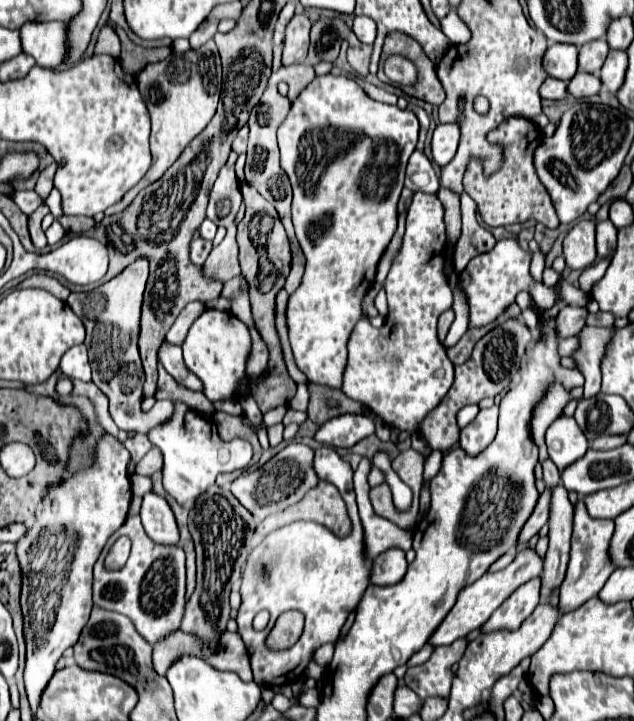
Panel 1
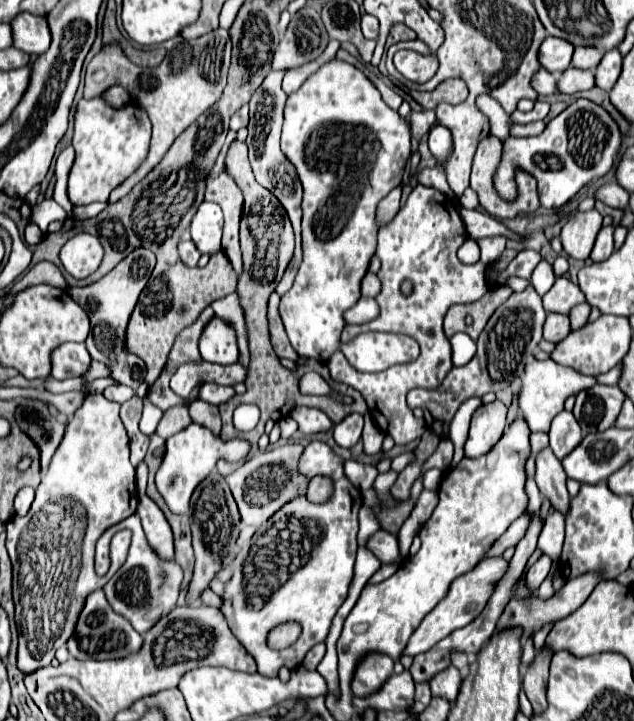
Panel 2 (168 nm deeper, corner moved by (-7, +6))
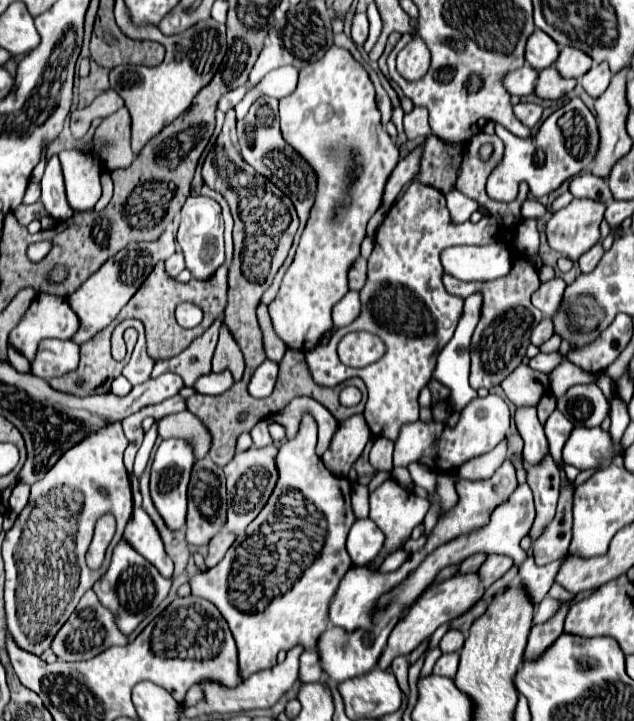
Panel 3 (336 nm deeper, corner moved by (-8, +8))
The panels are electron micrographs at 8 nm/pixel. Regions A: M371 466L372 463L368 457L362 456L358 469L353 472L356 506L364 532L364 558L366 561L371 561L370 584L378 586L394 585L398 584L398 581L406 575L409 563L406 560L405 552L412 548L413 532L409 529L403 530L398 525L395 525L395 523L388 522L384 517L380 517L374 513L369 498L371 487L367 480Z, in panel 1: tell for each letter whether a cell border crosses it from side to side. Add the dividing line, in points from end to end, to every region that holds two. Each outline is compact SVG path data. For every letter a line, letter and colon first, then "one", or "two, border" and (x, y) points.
A: two, border (405, 551), (396, 545), (387, 547), (371, 562)

